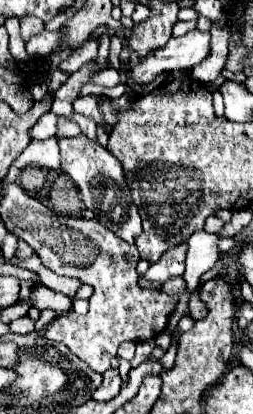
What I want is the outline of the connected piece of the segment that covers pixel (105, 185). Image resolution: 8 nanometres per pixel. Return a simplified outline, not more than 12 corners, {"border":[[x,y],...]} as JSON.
{"border":[[85,134],[59,138],[61,172],[119,238],[141,234],[123,168]]}

